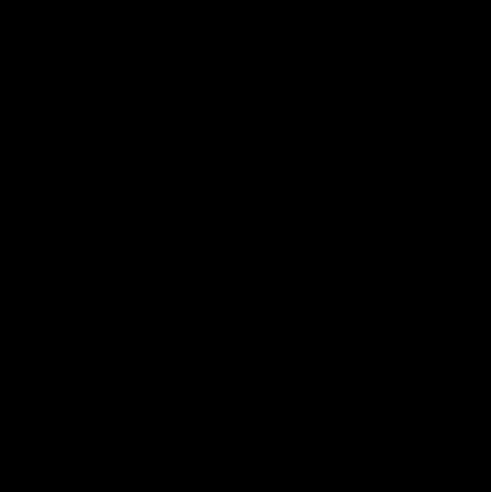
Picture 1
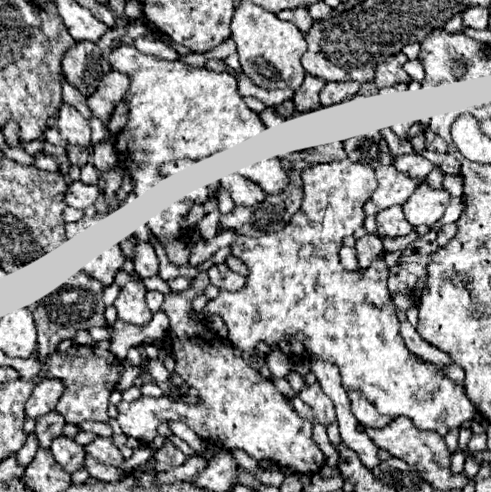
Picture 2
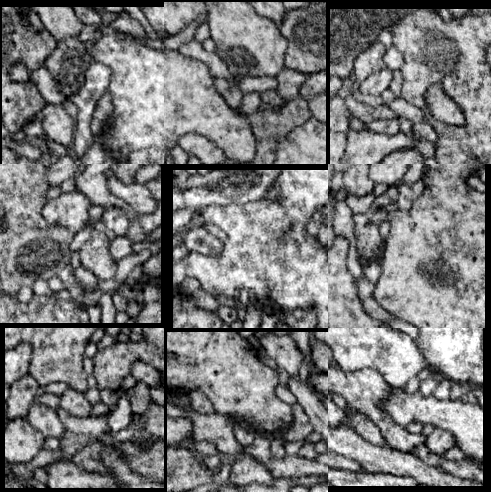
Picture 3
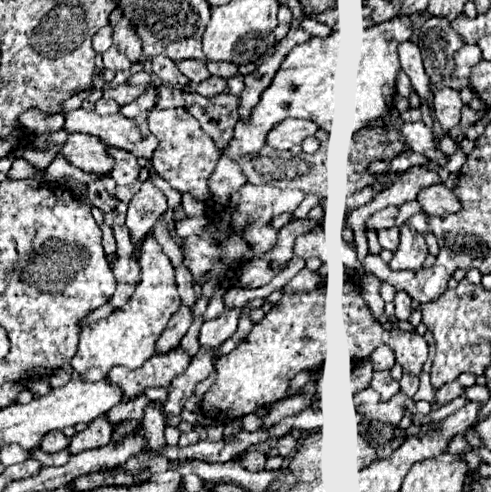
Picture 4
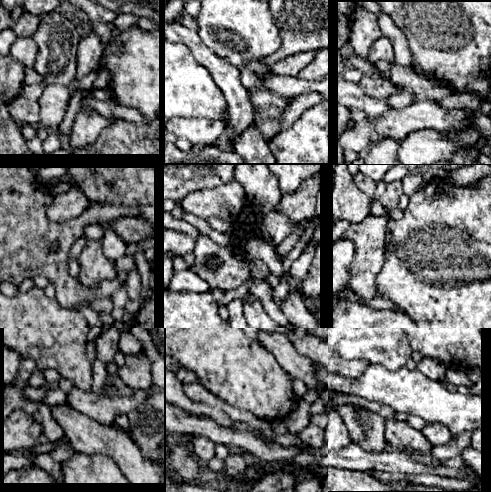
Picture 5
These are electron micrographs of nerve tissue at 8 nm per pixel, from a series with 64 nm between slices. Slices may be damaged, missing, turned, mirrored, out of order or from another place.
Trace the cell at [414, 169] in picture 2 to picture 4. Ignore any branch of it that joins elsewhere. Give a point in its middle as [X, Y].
[108, 107]

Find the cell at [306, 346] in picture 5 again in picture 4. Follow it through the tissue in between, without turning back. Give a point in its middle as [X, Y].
[158, 372]

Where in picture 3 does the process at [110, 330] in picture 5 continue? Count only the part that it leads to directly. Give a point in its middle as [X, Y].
[186, 348]

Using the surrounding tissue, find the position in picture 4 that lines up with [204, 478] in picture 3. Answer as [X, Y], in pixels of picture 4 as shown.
[287, 463]

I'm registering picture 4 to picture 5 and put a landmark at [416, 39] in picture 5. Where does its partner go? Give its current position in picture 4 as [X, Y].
[82, 45]

